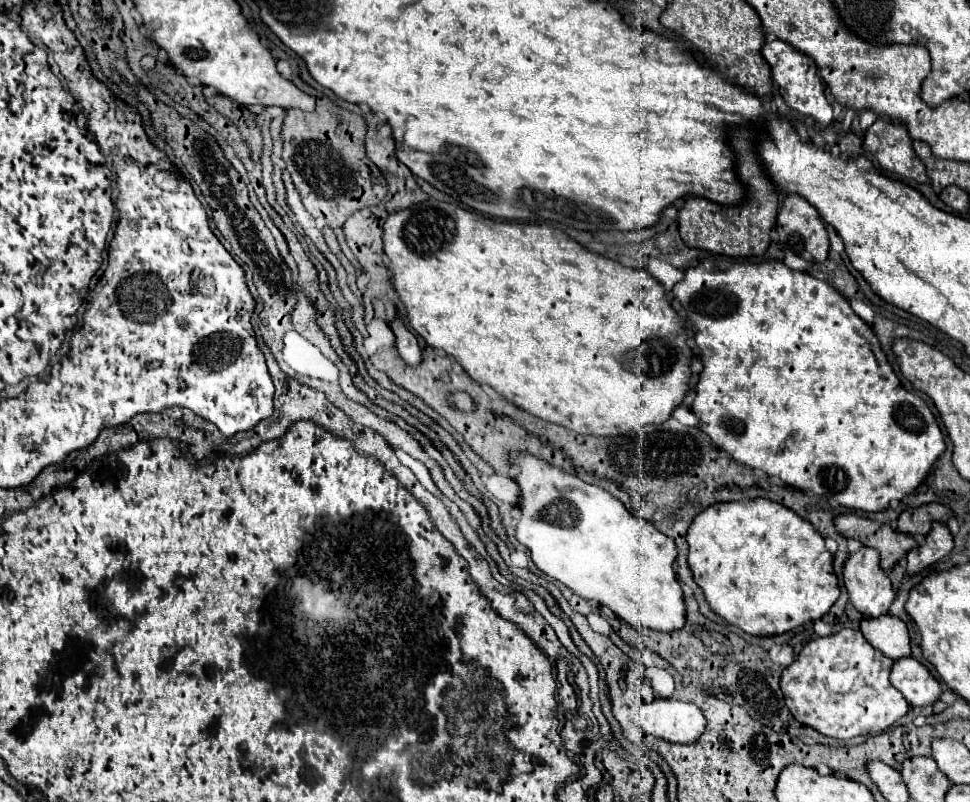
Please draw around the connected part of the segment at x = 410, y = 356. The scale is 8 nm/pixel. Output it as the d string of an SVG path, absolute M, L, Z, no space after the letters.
M395 318L395 320L391 322L391 330L395 332L397 350L399 350L401 358L405 360L405 364L411 366L411 368L417 368L417 366L421 364L421 360L423 360L421 348L419 348L419 344L417 344L417 338L409 332L409 328L405 328L405 324L403 324L399 318Z

